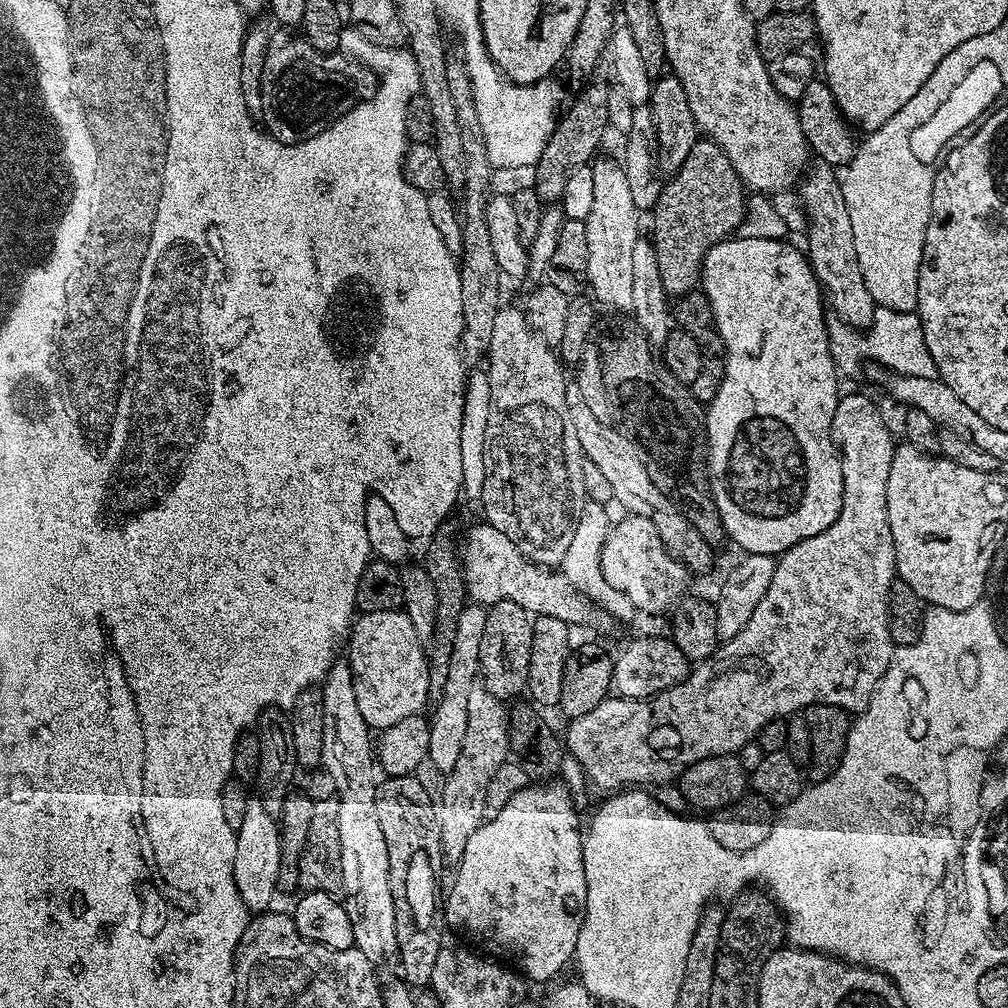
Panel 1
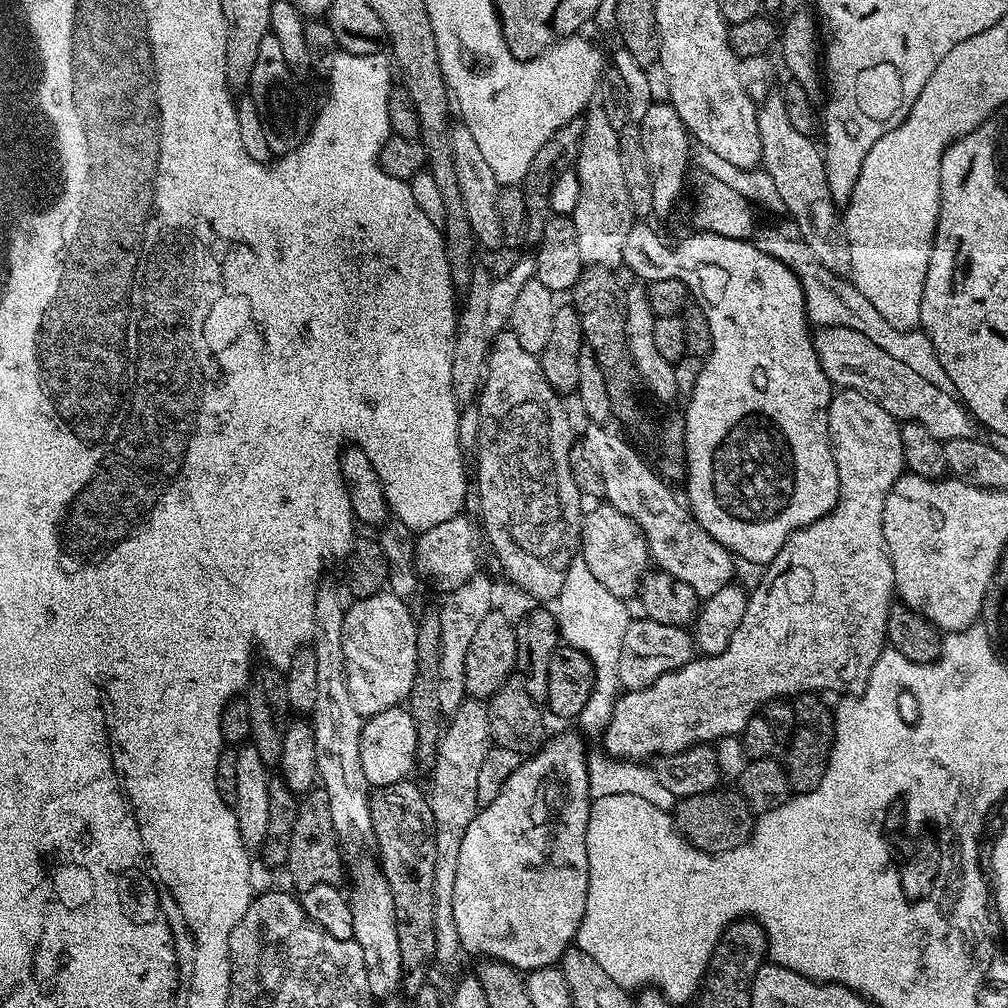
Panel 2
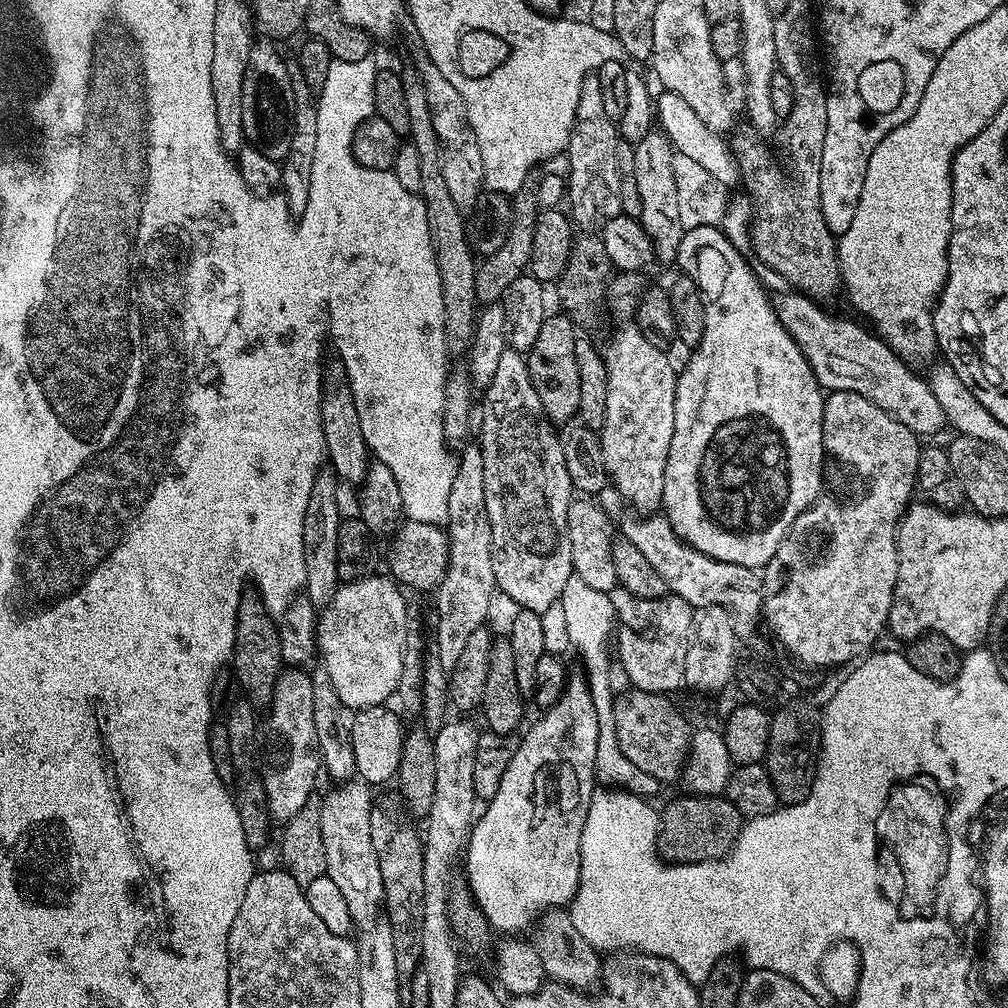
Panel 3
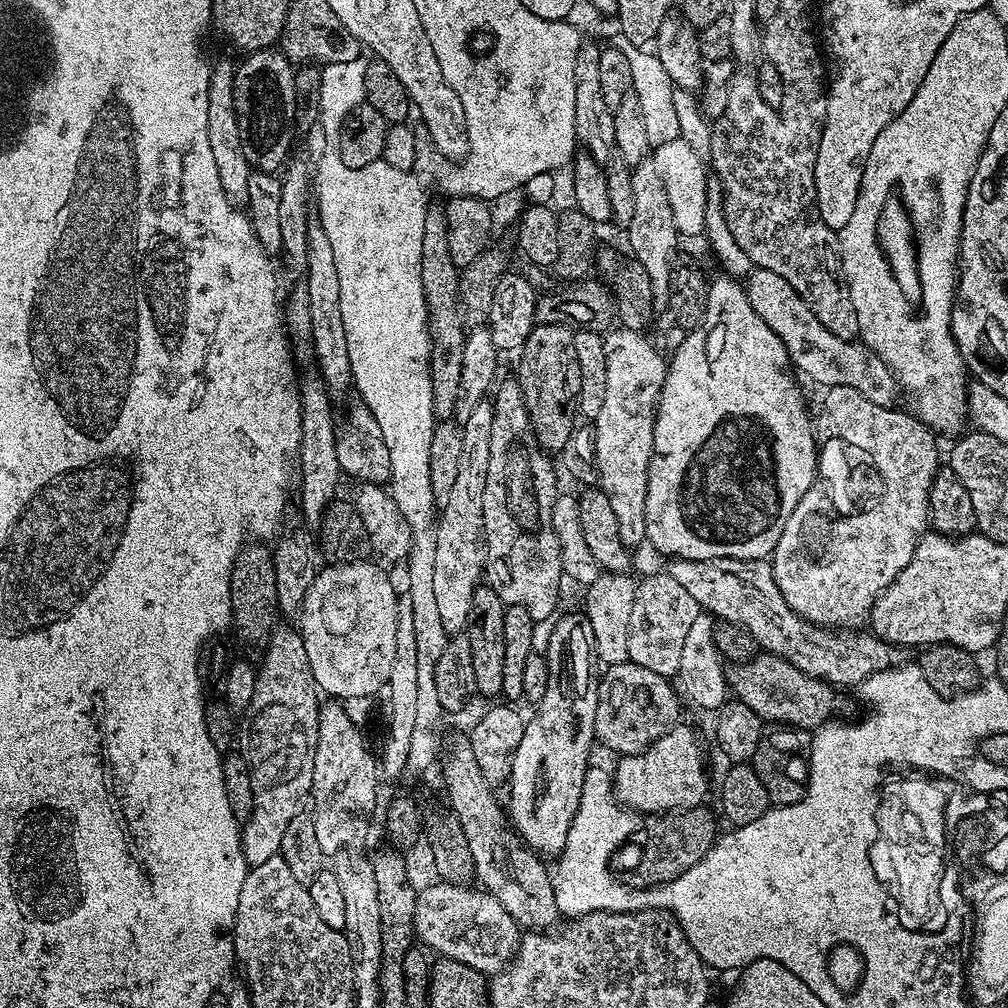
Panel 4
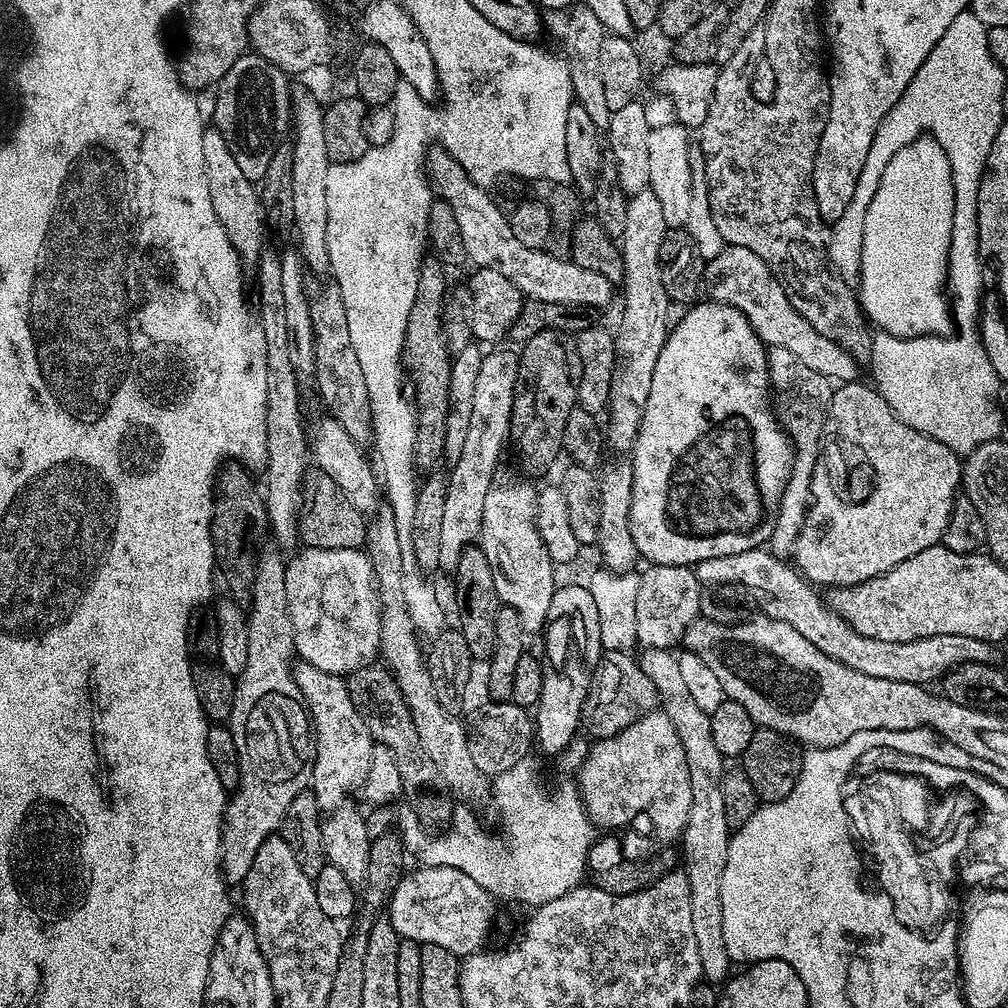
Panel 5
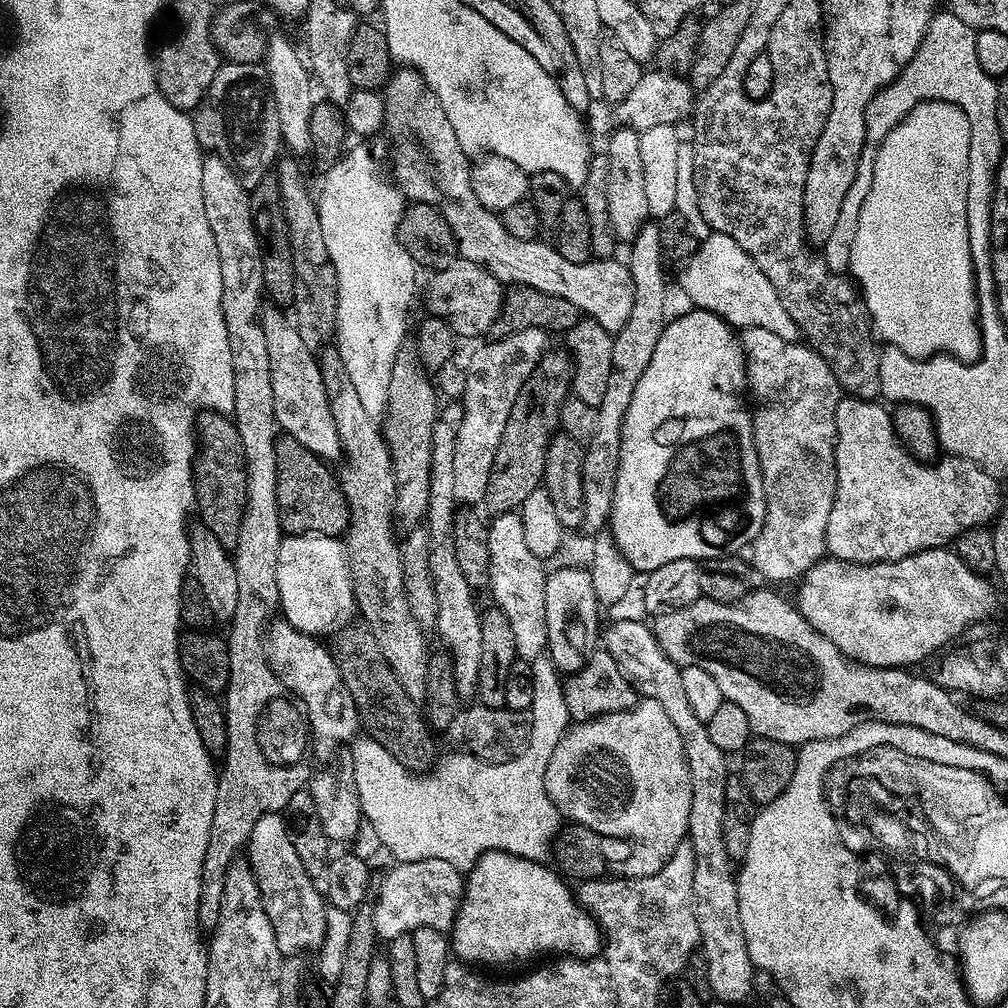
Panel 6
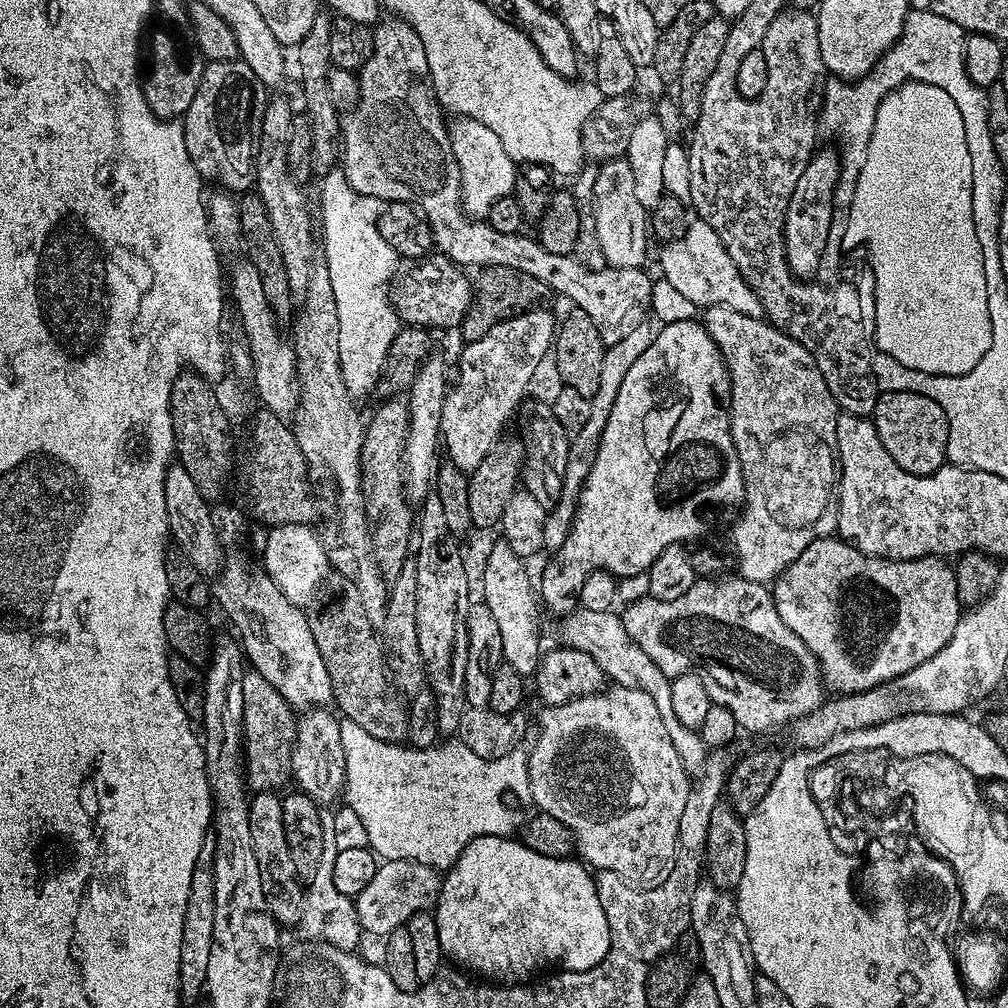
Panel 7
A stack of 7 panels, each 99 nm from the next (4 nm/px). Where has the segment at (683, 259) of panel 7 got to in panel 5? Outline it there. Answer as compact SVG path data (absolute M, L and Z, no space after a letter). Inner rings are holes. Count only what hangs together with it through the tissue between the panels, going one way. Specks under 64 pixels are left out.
M725 246L717 257L707 261L702 284L713 301L738 309L765 345L790 350L802 366L810 366L810 370L822 374L827 380L852 382L857 379L858 361L846 354L838 342L830 342L830 338L818 334L818 330L814 330L814 326L790 306L790 298L786 298L779 278L768 269L766 262L762 262L762 258L758 258L758 254L754 254L754 250Z

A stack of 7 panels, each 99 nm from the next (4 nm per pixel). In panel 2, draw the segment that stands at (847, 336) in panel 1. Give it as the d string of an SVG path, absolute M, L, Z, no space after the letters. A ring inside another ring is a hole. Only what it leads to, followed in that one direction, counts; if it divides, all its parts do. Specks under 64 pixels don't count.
M790 218L773 220L776 221L770 223L760 236L758 234L754 242L763 253L778 258L784 265L794 270L803 287L804 309L807 311L809 323L815 327L858 330L859 333L866 334L870 342L874 342L876 346L885 350L890 357L905 363L914 371L914 374L921 375L926 382L936 386L936 380L932 380L932 376L940 376L936 368L942 368L942 364L938 360L929 336L918 328L903 329L891 326L890 322L878 313L878 310L863 297L862 292L854 287L849 279L827 269L815 257L814 250L807 245L797 223ZM932 364L936 364L936 368L932 368Z

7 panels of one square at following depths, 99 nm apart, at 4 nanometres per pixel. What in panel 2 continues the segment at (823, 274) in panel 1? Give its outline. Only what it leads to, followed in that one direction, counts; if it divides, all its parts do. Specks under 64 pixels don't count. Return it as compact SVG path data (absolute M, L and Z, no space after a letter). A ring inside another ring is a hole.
M770 94L765 100L759 101L756 117L758 118L758 138L762 138L760 164L764 171L770 174L770 178L774 178L774 186L778 186L778 195L784 203L784 212L798 224L807 245L814 250L815 257L827 269L839 274L847 273L850 269L850 242L844 233L841 213L832 200L830 186L826 186L826 166L821 145L817 141L815 144L809 133L794 130L790 117L786 115L783 95Z

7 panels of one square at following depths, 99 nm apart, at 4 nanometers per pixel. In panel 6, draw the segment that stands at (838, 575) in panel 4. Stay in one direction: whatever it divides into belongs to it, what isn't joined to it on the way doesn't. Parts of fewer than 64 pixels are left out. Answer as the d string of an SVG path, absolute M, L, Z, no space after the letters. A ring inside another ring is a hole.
M845 395L838 402L838 406L836 407L836 497L832 501L832 509L830 510L830 518L826 522L826 530L824 531L824 547L826 549L827 555L829 557L845 560L847 564L891 564L893 560L901 560L902 558L906 558L907 556L913 556L914 554L918 554L919 552L926 551L927 548L943 548L945 546L951 545L953 541L955 541L956 536L958 534L962 534L966 530L970 530L971 528L977 526L984 526L989 523L995 517L996 513L999 511L999 508L1002 503L1002 497L996 493L996 486L992 482L993 477L989 475L989 473L985 472L984 469L979 468L974 462L970 462L969 460L964 460L960 456L949 456L945 455L942 458L937 459L935 462L921 462L913 457L911 452L909 452L901 443L899 437L896 436L896 431L893 428L893 417L890 415L889 409L886 410L883 408L885 405L883 403L877 402L876 400L860 400L857 396L849 396Z

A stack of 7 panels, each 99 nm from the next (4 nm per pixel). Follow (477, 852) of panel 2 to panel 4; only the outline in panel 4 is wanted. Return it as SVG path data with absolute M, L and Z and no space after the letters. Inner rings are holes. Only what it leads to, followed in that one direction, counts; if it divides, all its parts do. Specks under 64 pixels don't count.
M580 610L566 613L553 626L552 633L548 636L548 648L546 647L550 682L546 682L544 697L534 706L533 712L536 713L527 717L522 742L518 742L518 750L512 759L512 773L509 774L506 785L506 815L520 839L533 850L559 850L566 846L566 834L570 834L570 826L582 798L582 782L590 763L588 755L591 754L592 744L594 745L596 740L594 710L598 706L597 681L594 676L592 680L594 653L590 637L588 617Z

